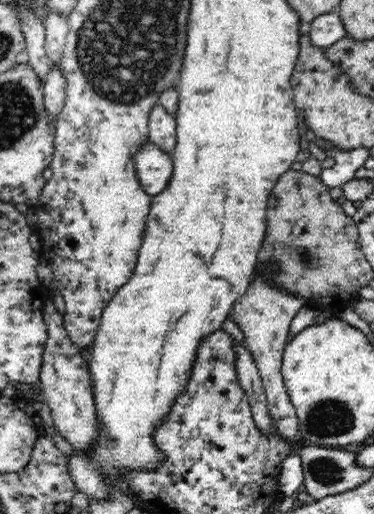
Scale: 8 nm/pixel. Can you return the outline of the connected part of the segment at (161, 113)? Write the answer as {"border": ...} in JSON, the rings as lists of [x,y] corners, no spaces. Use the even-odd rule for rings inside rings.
{"border":[[[155,102],[148,118],[148,138],[165,152],[172,154],[175,148],[176,118],[162,104]]]}

